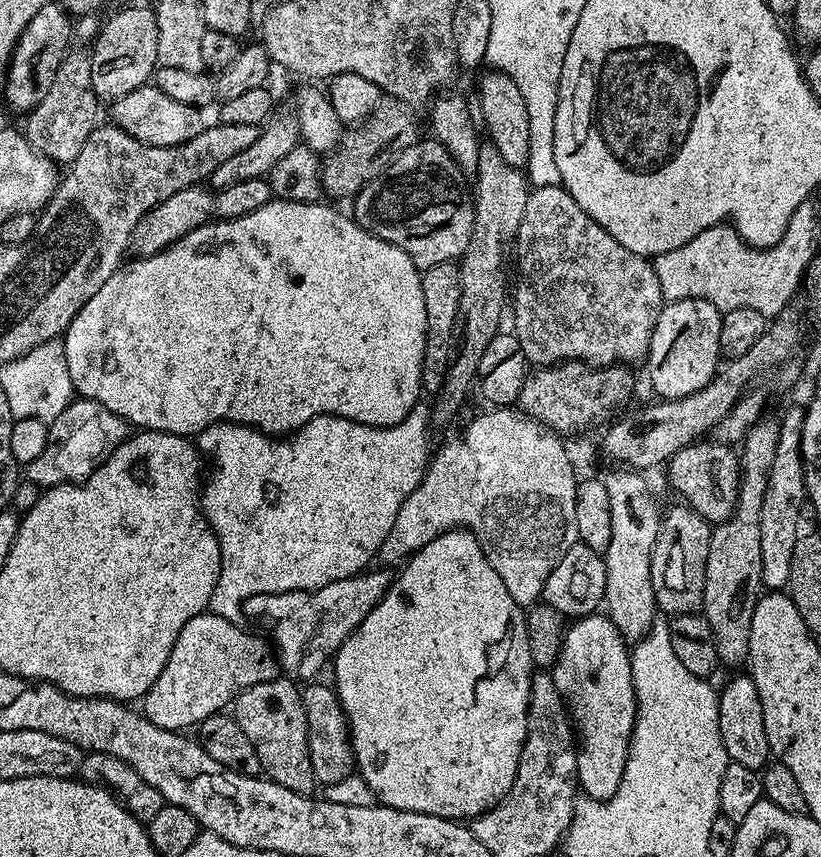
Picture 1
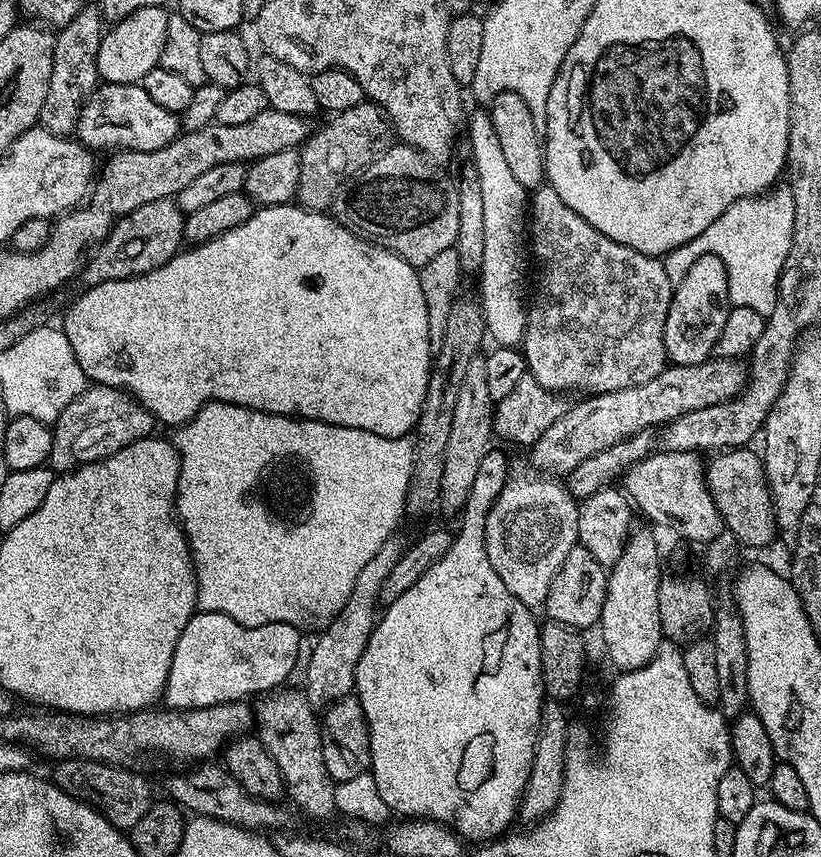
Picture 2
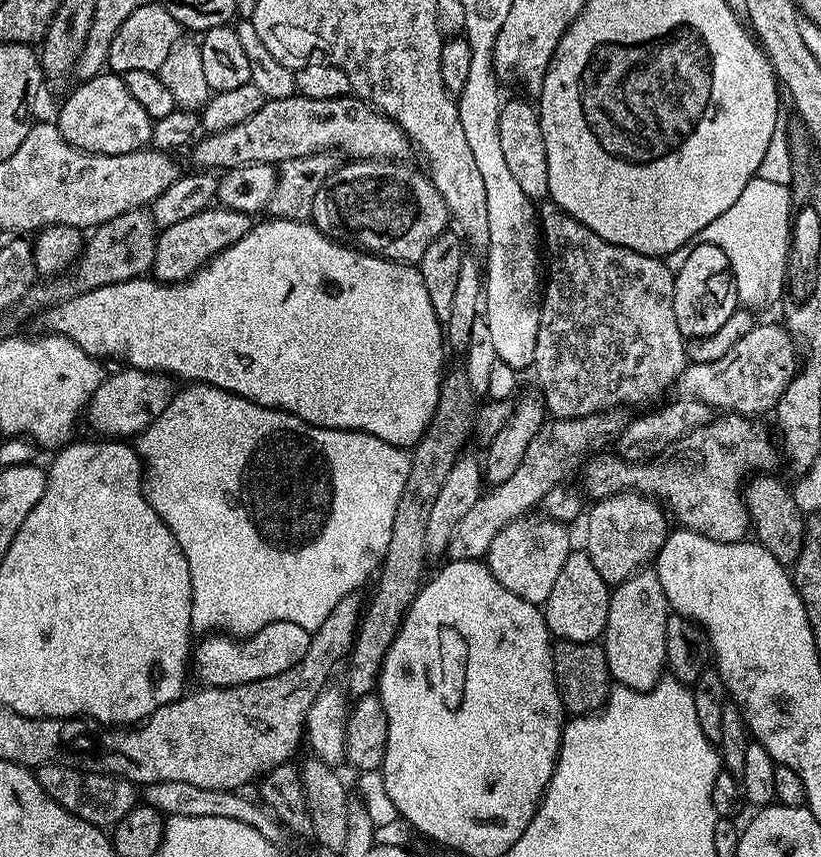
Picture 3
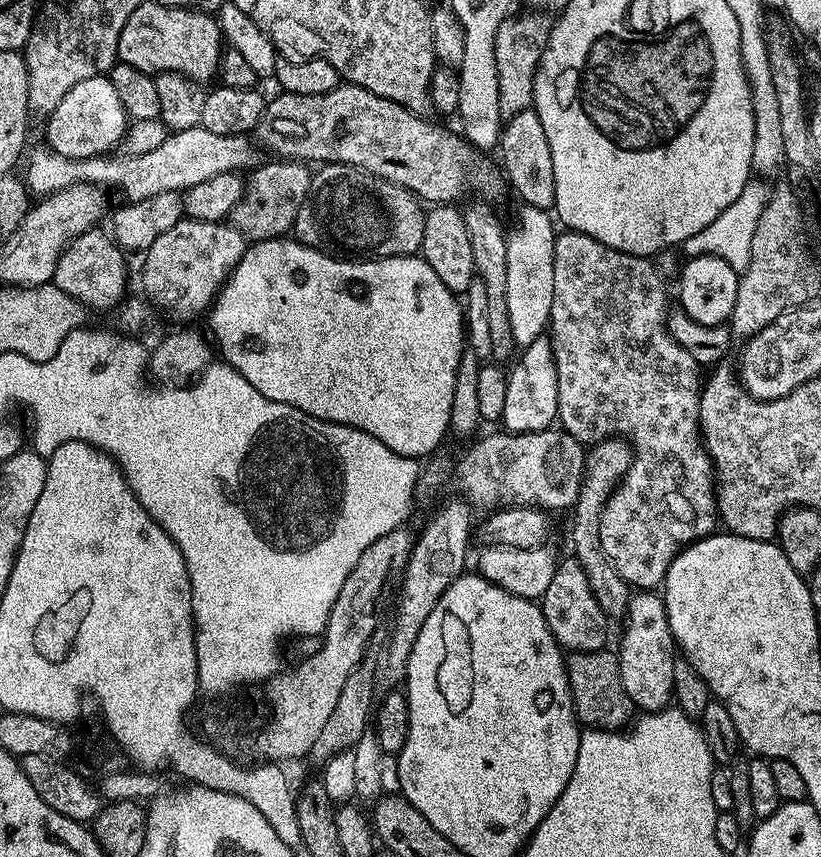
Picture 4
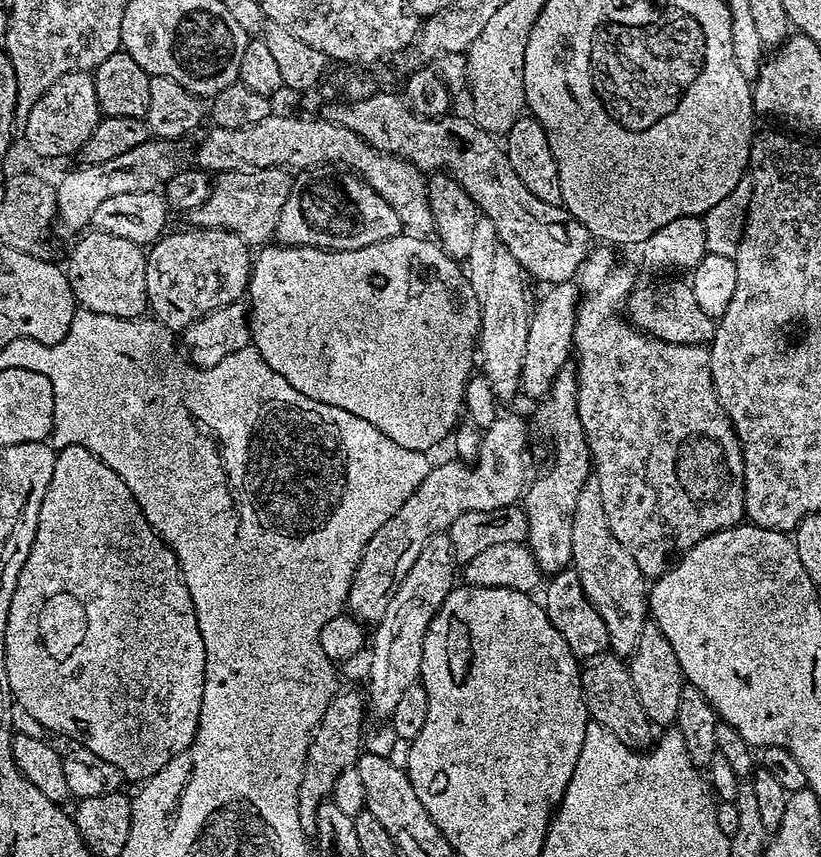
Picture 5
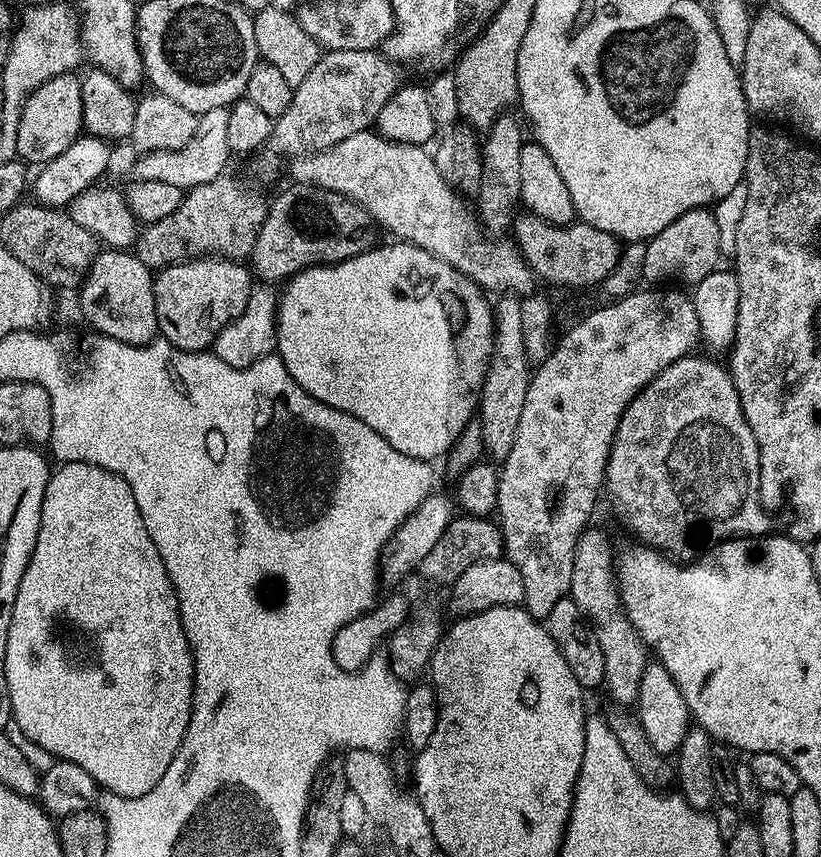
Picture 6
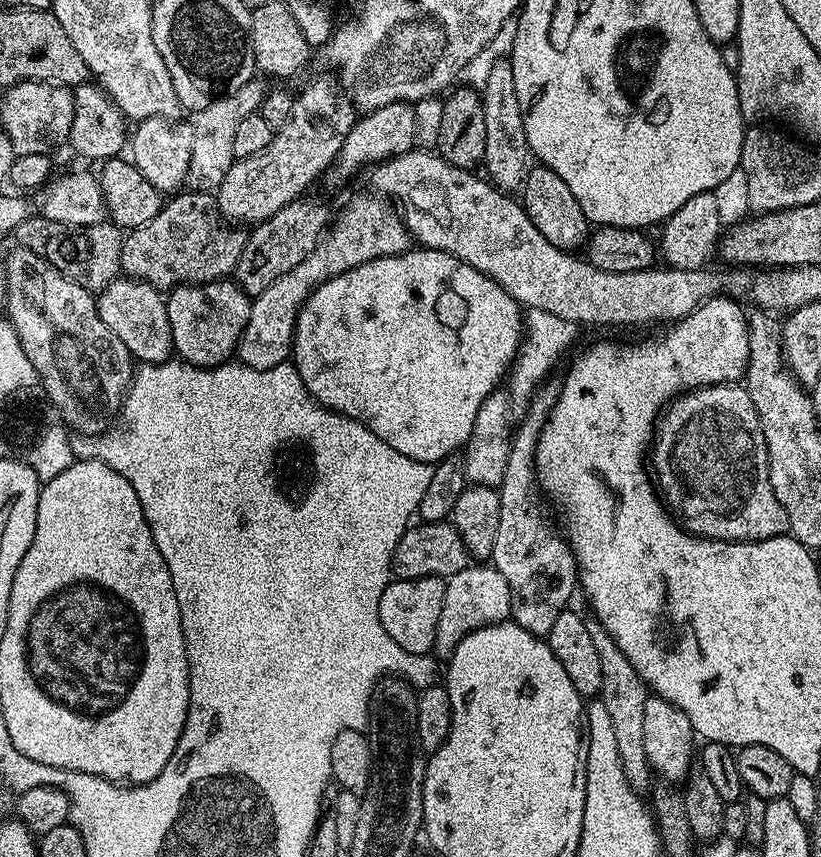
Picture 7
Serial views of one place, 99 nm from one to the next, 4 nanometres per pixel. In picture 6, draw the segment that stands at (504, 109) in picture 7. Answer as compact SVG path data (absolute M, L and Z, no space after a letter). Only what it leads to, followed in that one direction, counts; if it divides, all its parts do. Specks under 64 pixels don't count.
M511 114L501 115L496 123L486 132L482 140L482 155L484 158L484 173L480 179L478 201L478 216L483 227L489 233L500 234L509 227L514 216L512 210L520 204L522 146L526 143L526 132L520 129L520 124Z

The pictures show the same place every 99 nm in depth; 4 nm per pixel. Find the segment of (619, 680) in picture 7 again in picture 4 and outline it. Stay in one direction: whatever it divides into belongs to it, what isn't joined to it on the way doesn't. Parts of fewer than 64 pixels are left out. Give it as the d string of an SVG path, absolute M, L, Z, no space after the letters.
M609 436L607 440L597 440L587 449L584 458L584 477L578 490L578 498L572 516L572 544L576 547L574 559L586 570L586 578L590 582L590 590L594 590L594 598L598 598L598 606L602 606L604 615L609 618L623 618L628 614L628 597L630 585L614 570L612 563L600 545L600 515L606 502L612 497L612 491L620 483L630 462L632 461L632 445L618 436Z

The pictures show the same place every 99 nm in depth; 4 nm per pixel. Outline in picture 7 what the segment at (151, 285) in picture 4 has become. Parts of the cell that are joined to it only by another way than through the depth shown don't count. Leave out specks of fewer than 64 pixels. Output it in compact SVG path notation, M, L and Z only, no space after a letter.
M235 279L211 280L208 284L180 284L167 293L175 355L199 368L217 368L237 355L240 339L250 318L252 300Z

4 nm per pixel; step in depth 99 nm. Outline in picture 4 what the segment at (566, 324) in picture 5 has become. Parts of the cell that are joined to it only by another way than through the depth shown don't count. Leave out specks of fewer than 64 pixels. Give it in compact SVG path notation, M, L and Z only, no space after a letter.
M547 335L534 338L534 342L519 349L520 357L513 368L507 369L506 410L500 420L505 432L541 432L553 427L558 420L558 376L554 366L552 342Z

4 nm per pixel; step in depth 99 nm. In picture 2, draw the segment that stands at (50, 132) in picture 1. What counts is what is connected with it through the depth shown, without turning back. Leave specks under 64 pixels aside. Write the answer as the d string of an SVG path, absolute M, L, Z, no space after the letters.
M88 3L70 22L55 33L54 66L50 70L50 86L46 102L42 102L39 123L59 136L71 137L76 130L76 123L84 103L98 87L96 63L98 46L106 31L106 21L101 9L95 3Z

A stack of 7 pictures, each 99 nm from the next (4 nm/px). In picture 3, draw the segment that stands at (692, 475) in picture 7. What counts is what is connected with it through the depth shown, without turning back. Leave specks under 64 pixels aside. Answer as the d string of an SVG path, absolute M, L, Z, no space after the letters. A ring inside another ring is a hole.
M544 202L539 205L538 208L538 223L540 225L540 234L542 237L543 247L546 249L546 283L542 288L542 299L540 301L540 321L538 322L538 342L534 346L534 373L536 372L536 380L540 383L540 389L538 389L539 395L542 397L544 406L549 417L557 420L573 420L574 418L582 418L583 416L589 416L595 412L603 412L605 410L620 410L625 406L623 404L648 404L651 400L656 400L668 387L675 385L679 381L684 369L688 367L690 361L688 359L688 349L686 347L686 338L678 330L678 322L674 319L674 282L676 281L675 275L668 269L667 263L663 259L655 256L647 256L646 254L638 254L634 250L629 248L623 248L622 246L614 246L610 242L606 242L602 238L598 238L598 234L594 234L594 230L590 230L586 226L582 226L582 222L578 222L568 212L558 207L557 204L551 202ZM619 492L605 500L595 501L587 509L586 520L587 516L586 551L590 562L594 562L598 574L602 574L609 586L618 585L651 565L670 531L665 509L652 497L642 496L639 492Z

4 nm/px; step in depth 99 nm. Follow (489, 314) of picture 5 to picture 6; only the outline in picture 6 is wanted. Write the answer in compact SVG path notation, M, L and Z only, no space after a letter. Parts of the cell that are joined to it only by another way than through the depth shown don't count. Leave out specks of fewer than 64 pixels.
M504 294L495 301L492 320L496 323L496 337L492 343L492 358L488 361L488 372L484 376L484 385L480 391L478 419L485 453L493 461L503 462L514 447L514 438L518 435L518 421L522 419L522 405L526 403L526 390L530 379L530 361L526 350L526 338L522 338L522 306L515 295Z

